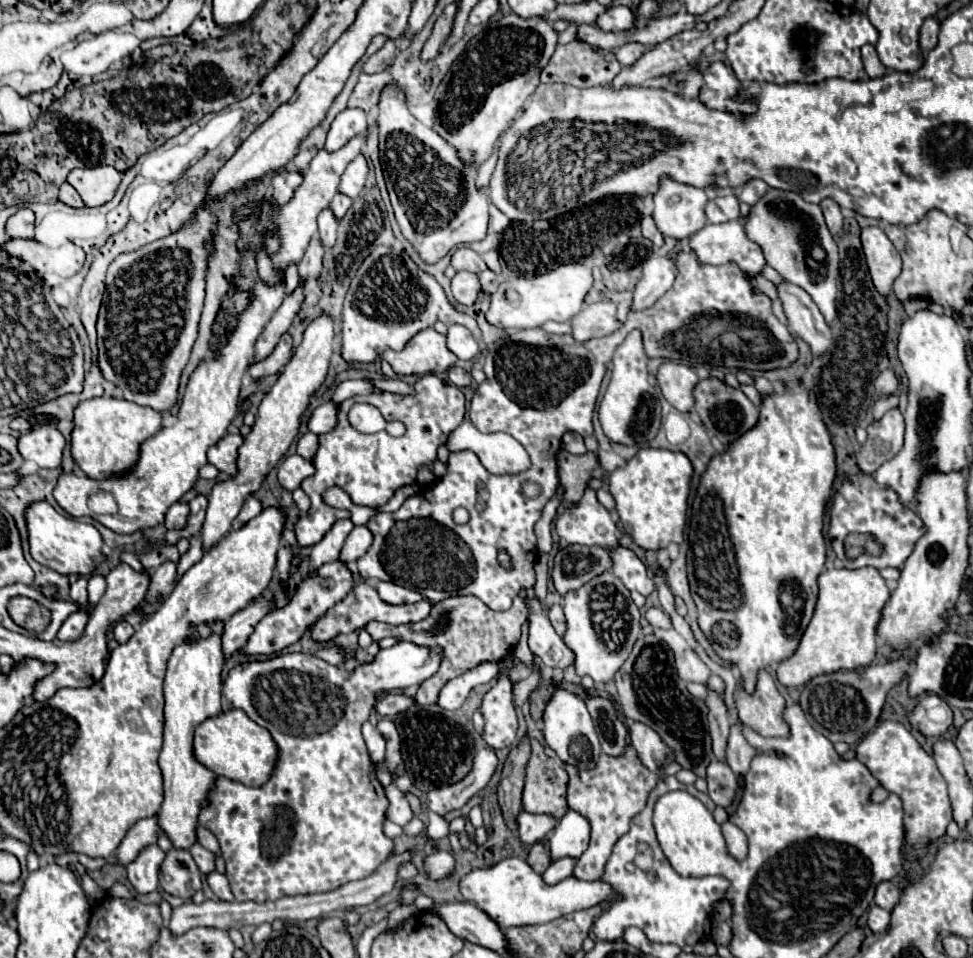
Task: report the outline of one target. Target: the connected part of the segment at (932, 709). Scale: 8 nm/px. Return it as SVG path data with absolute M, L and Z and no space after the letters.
M928 694L908 712L908 720L924 736L940 738L952 724L952 710L940 696Z

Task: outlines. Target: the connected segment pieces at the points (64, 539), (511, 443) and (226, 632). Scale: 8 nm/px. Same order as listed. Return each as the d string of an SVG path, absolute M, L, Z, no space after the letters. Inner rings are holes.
M48 502L30 504L26 510L26 522L28 522L28 542L30 542L30 554L32 558L48 566L60 574L92 574L96 566L104 560L102 554L102 536L92 524L84 524L76 518L66 518L58 514Z
M464 420L446 442L450 452L472 450L488 472L506 474L506 472L522 472L530 466L530 458L526 450L504 432L482 434L470 420Z
M264 594L256 600L252 600L246 608L238 610L230 622L224 622L224 630L222 630L222 652L226 658L230 658L234 652L242 650L250 638L250 634L254 632L254 626L268 614L272 612L274 606L274 598Z

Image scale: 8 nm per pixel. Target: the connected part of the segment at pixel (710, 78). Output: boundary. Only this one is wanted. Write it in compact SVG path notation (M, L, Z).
M710 64L704 72L704 86L700 90L700 100L712 110L730 110L730 112L754 112L754 104L738 104L732 100L742 90L742 84L734 72L724 64Z

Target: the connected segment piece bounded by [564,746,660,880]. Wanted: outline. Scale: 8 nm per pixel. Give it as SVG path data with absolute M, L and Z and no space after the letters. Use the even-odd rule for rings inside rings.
M628 746L626 756L622 756L622 760L614 760L612 756L602 754L596 768L592 768L590 772L578 770L570 764L566 764L564 768L570 776L568 806L590 822L590 846L578 858L572 876L578 880L600 880L604 876L604 866L610 858L612 846L620 836L628 832L630 820L646 806L646 798L654 790L660 770L648 772L638 760L632 746Z

